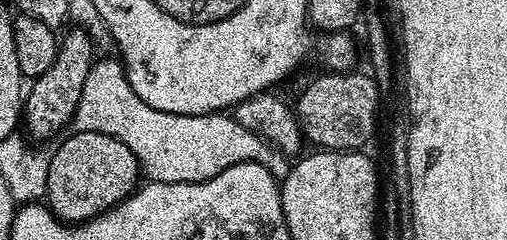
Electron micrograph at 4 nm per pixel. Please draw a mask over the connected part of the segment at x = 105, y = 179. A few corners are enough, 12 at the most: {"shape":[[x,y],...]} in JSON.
{"shape":[[75,131],[49,158],[47,207],[80,224],[128,197],[121,140]]}

